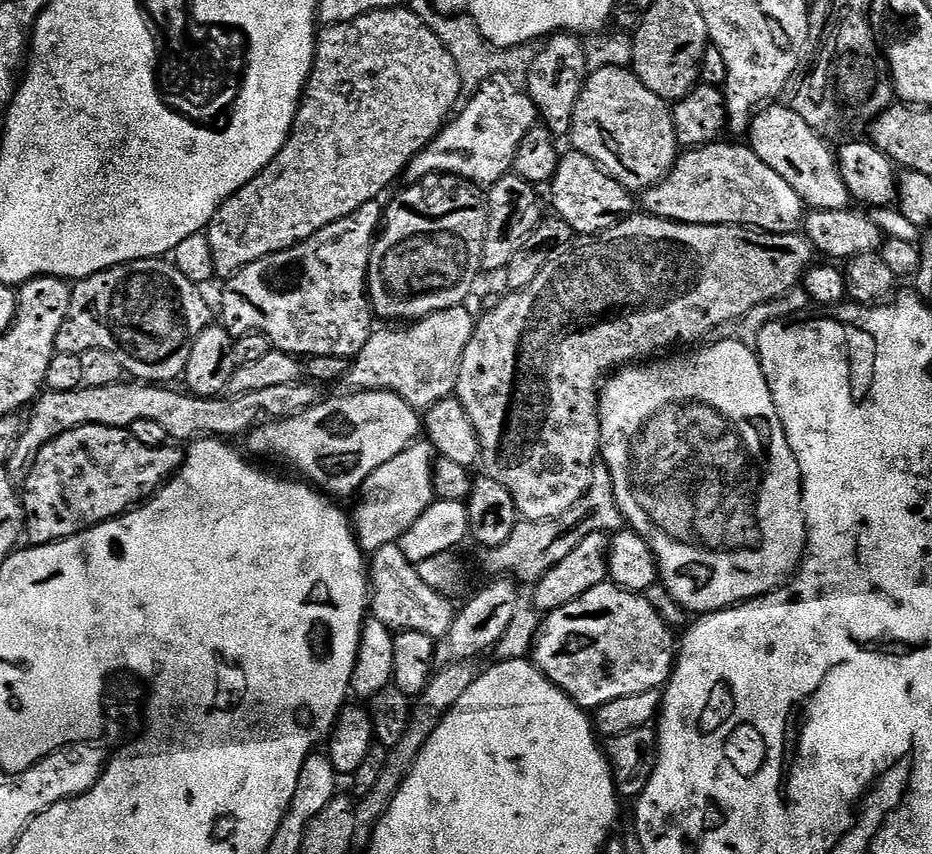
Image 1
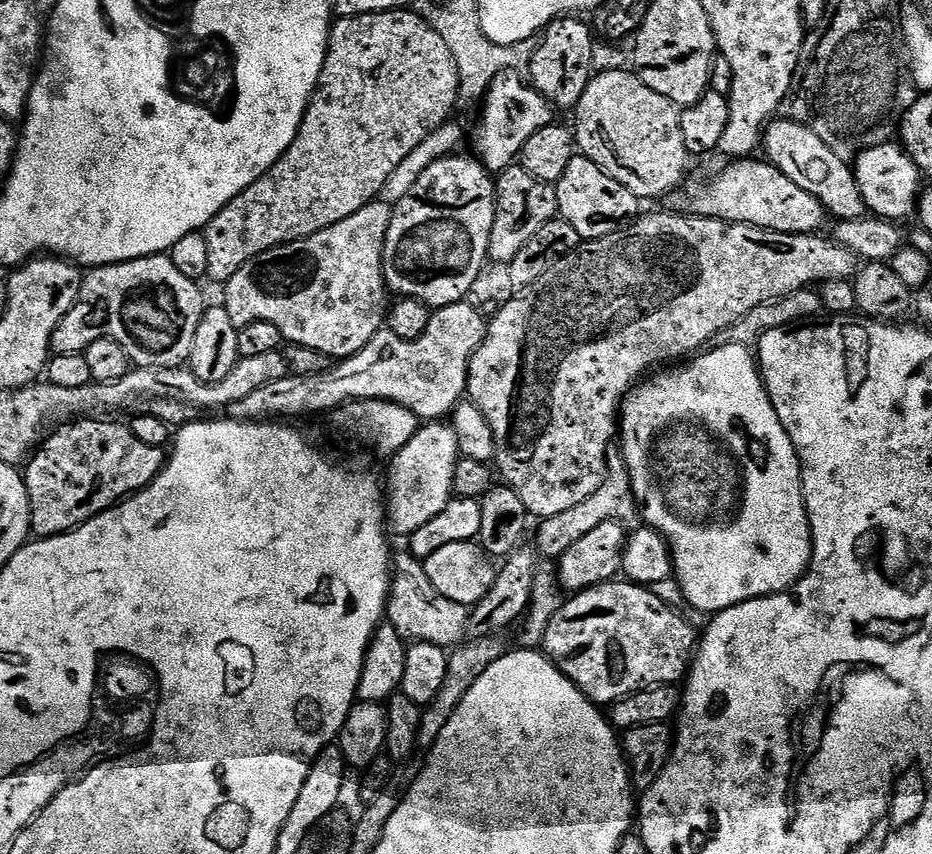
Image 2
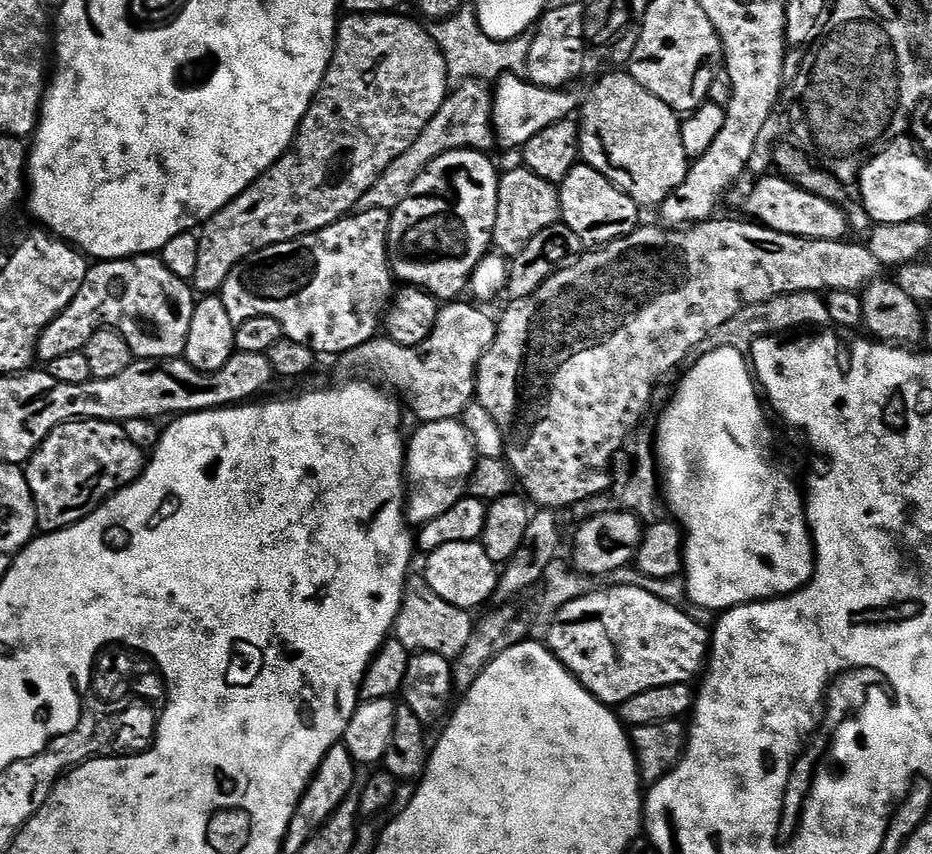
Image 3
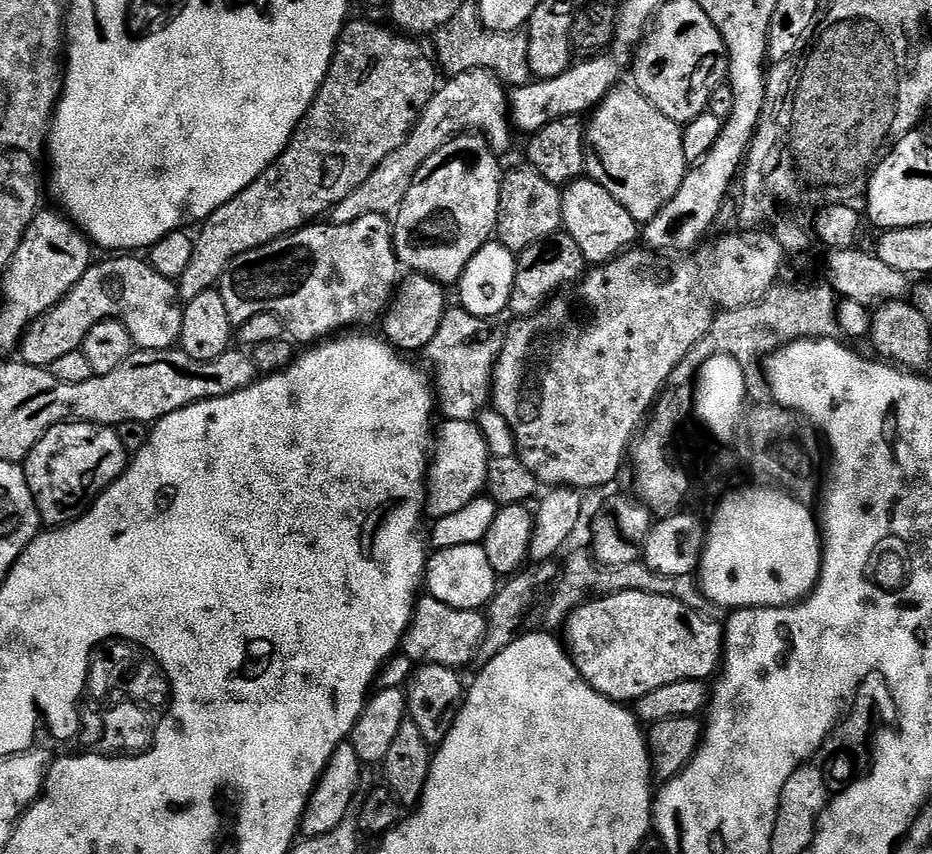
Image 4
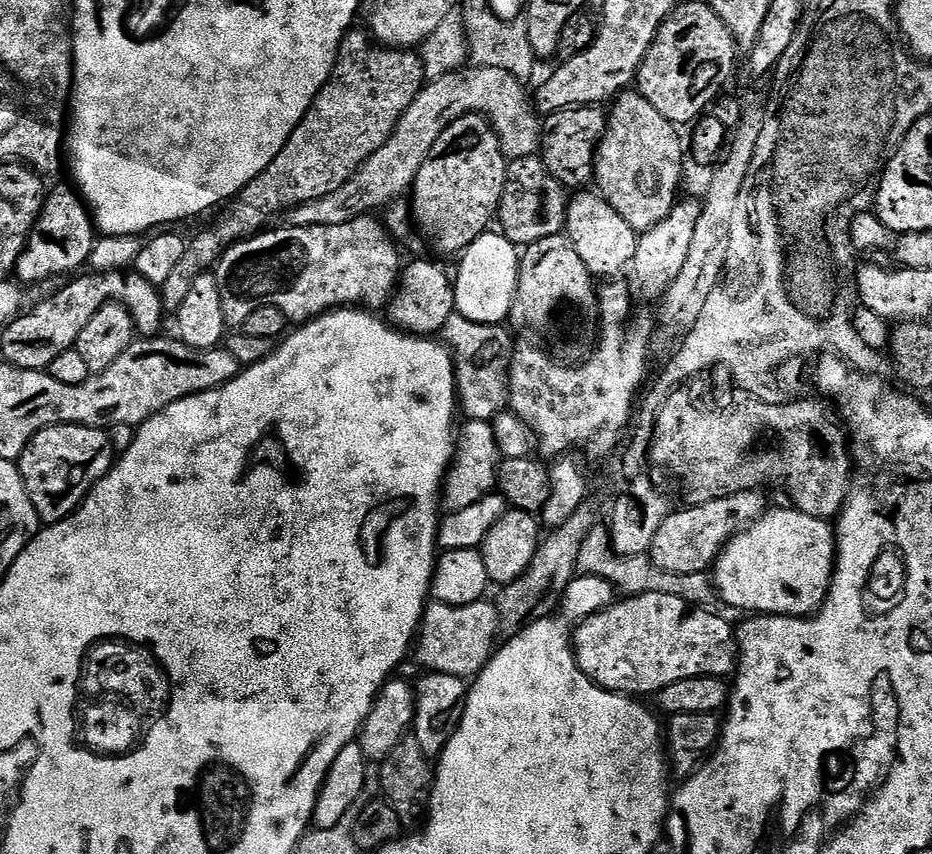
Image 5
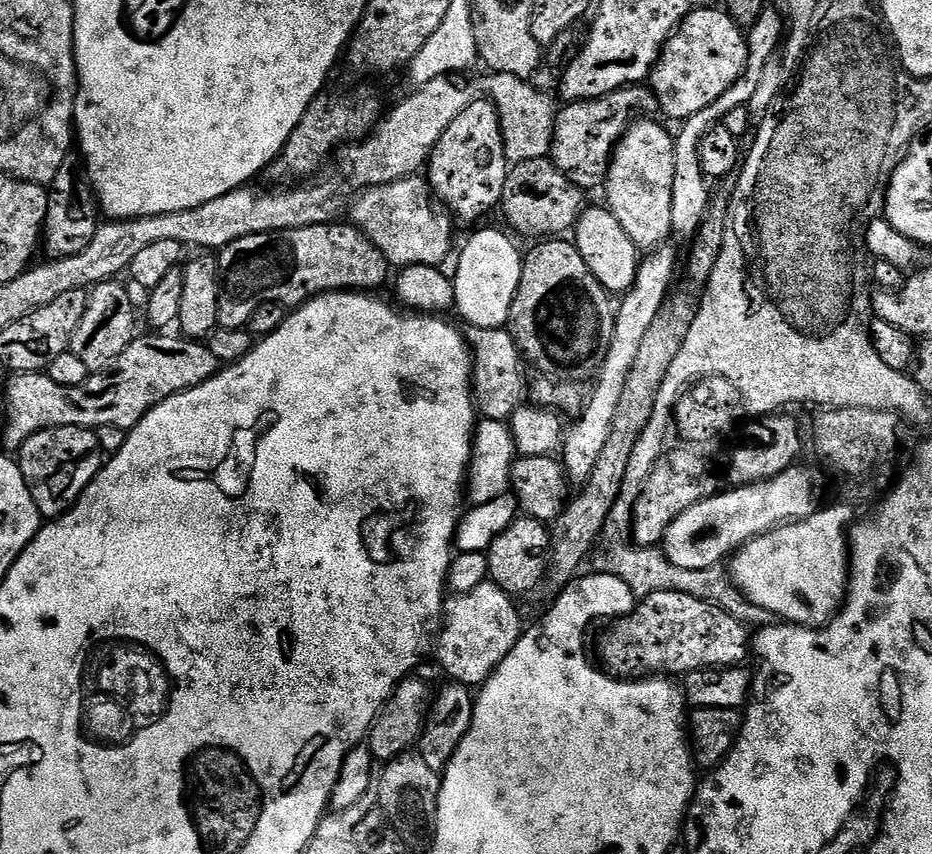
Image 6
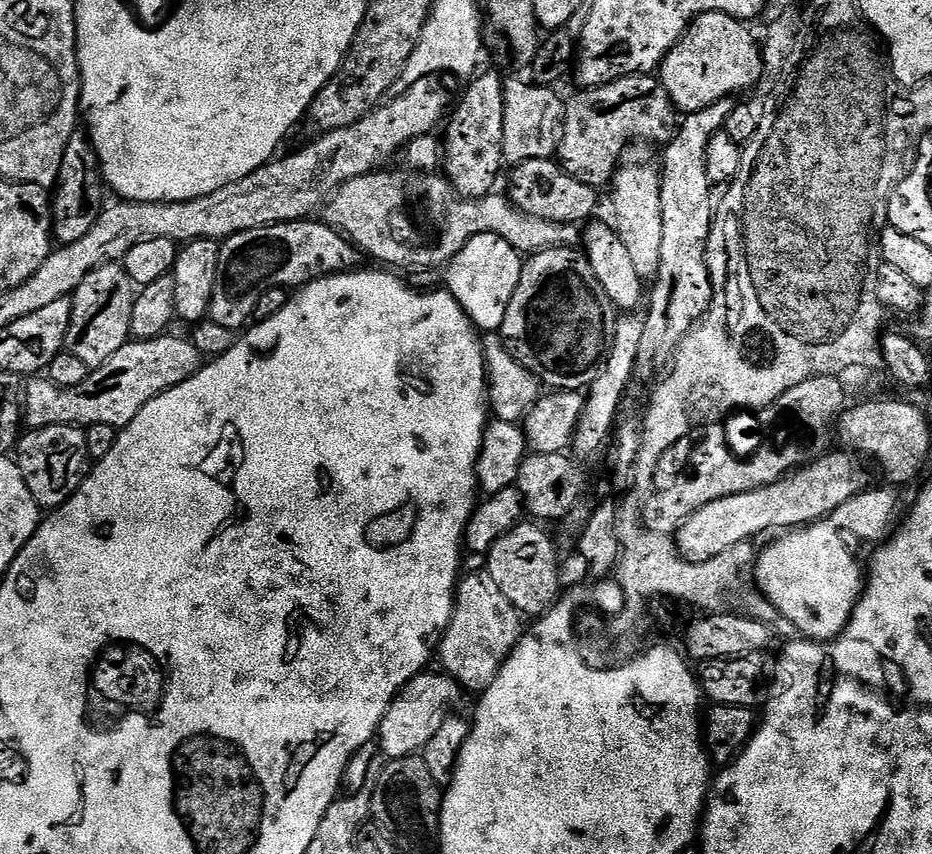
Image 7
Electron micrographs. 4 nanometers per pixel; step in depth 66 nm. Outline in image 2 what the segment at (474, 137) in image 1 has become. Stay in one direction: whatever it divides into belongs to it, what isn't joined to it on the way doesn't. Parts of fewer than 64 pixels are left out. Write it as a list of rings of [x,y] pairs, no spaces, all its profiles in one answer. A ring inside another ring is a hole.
[[[505,70],[497,74],[494,82],[490,82],[482,101],[484,109],[480,112],[480,125],[476,128],[476,152],[481,164],[493,174],[499,174],[513,167],[519,157],[522,146],[530,134],[538,134],[542,126],[553,123],[554,109],[548,99],[536,91],[531,83],[526,82],[513,70]]]

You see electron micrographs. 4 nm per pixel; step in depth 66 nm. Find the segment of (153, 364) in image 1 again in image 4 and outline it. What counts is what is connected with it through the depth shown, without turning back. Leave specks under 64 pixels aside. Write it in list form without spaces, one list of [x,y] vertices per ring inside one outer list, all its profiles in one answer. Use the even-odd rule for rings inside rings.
[[[120,254],[116,260],[104,260],[93,263],[91,268],[82,274],[82,278],[68,293],[62,298],[62,302],[55,304],[49,312],[40,317],[39,320],[30,325],[24,332],[24,337],[20,339],[18,356],[21,361],[35,368],[51,369],[52,363],[57,358],[62,358],[65,354],[81,351],[84,347],[86,334],[98,322],[103,320],[119,320],[122,326],[130,334],[133,345],[140,350],[166,350],[179,345],[182,334],[182,318],[184,317],[184,304],[180,298],[180,289],[177,281],[167,280],[154,266],[148,263],[147,259],[140,260],[136,254]]]

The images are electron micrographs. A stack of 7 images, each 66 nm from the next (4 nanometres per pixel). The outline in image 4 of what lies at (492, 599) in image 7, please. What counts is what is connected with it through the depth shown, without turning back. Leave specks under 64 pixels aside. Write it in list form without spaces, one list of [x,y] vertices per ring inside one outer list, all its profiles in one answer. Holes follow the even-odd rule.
[[[424,594],[416,601],[416,610],[412,614],[412,623],[408,625],[408,631],[404,633],[402,652],[405,652],[405,654],[413,660],[413,665],[416,666],[422,664],[437,664],[438,666],[464,670],[464,667],[466,667],[472,659],[475,661],[477,657],[479,657],[480,648],[484,645],[487,629],[488,622],[483,611],[454,609],[454,607],[438,601],[432,595]]]

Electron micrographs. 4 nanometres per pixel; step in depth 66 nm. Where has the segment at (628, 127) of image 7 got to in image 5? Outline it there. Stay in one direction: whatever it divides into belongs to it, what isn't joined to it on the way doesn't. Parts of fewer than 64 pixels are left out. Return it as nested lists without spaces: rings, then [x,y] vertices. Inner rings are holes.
[[[587,104],[585,108],[567,108],[543,117],[539,157],[550,174],[565,190],[580,190],[594,180],[596,149],[608,125],[603,107]]]

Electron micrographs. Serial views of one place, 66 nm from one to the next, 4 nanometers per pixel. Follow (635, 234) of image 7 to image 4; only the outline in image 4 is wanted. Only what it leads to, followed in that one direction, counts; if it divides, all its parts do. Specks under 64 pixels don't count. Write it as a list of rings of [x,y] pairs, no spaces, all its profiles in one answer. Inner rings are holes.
[[[617,86],[597,104],[586,124],[586,172],[597,180],[638,222],[655,218],[678,194],[690,165],[682,150],[681,125],[658,110],[634,86]]]

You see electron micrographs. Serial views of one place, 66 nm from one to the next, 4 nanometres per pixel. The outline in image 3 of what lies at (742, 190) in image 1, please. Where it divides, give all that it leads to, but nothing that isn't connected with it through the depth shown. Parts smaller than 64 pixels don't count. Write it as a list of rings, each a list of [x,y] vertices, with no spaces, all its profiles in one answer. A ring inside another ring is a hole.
[[[776,174],[765,175],[756,181],[758,181],[757,184],[753,186],[752,193],[748,196],[748,212],[752,215],[749,217],[755,223],[763,224],[765,228],[775,232],[790,234],[803,240],[819,240],[821,236],[824,236],[824,232],[828,232],[828,236],[836,237],[838,241],[845,239],[840,232],[846,236],[849,235],[848,217],[846,216],[843,220],[832,220],[832,216],[828,216],[828,212],[820,208],[820,204],[827,201],[824,198],[816,197],[800,188],[796,182],[781,178]]]

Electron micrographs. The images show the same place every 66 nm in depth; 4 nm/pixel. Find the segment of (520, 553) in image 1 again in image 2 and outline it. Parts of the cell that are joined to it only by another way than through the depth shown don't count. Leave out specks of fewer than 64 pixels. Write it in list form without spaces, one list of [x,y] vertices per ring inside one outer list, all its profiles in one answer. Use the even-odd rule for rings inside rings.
[[[620,454],[609,455],[608,471],[602,486],[598,490],[594,490],[594,494],[590,494],[590,498],[586,498],[586,502],[582,502],[562,514],[539,521],[540,529],[536,532],[534,544],[541,557],[559,558],[562,554],[566,554],[566,550],[570,550],[570,546],[574,546],[574,542],[586,538],[586,534],[590,534],[590,530],[598,530],[598,526],[602,526],[602,522],[611,520],[625,526],[639,525],[642,520],[630,486],[628,467],[624,465],[624,457]]]

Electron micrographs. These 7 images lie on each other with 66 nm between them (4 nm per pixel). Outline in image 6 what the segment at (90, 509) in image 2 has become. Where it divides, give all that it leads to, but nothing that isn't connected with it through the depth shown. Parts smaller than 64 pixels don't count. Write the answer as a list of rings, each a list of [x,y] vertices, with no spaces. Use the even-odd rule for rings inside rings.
[[[47,428],[38,434],[34,434],[18,450],[18,463],[22,470],[22,478],[26,478],[26,486],[38,506],[41,517],[55,518],[67,512],[77,498],[86,490],[86,486],[106,463],[106,454],[100,449],[100,443],[95,431],[91,428]]]

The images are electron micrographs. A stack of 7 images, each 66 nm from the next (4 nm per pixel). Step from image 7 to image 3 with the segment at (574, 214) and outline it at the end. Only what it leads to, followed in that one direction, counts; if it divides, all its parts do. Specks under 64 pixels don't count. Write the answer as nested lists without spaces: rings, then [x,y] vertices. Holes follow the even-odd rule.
[[[517,166],[500,177],[498,218],[494,218],[492,248],[505,258],[517,256],[535,236],[561,223],[560,190],[557,185],[538,178],[530,169]]]

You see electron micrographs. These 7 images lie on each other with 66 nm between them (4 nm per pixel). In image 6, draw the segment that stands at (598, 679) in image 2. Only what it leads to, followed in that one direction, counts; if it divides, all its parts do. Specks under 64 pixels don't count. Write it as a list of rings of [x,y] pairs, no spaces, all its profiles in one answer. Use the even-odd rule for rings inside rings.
[[[655,592],[645,596],[632,613],[611,626],[600,640],[599,663],[613,678],[648,678],[653,674],[680,678],[699,668],[734,668],[750,656],[748,625],[690,594]]]

